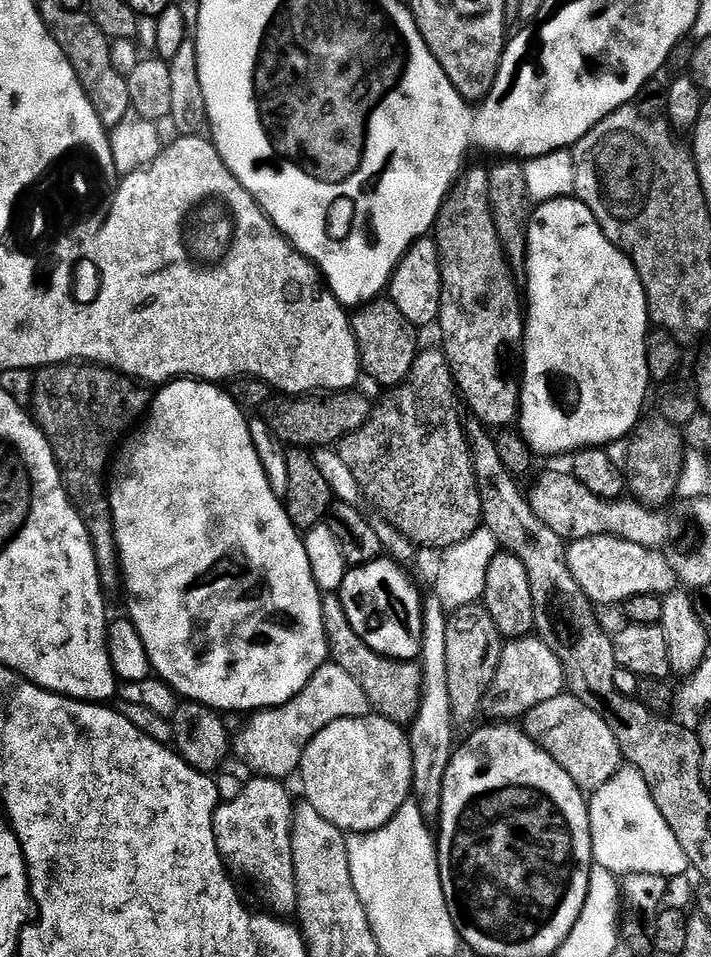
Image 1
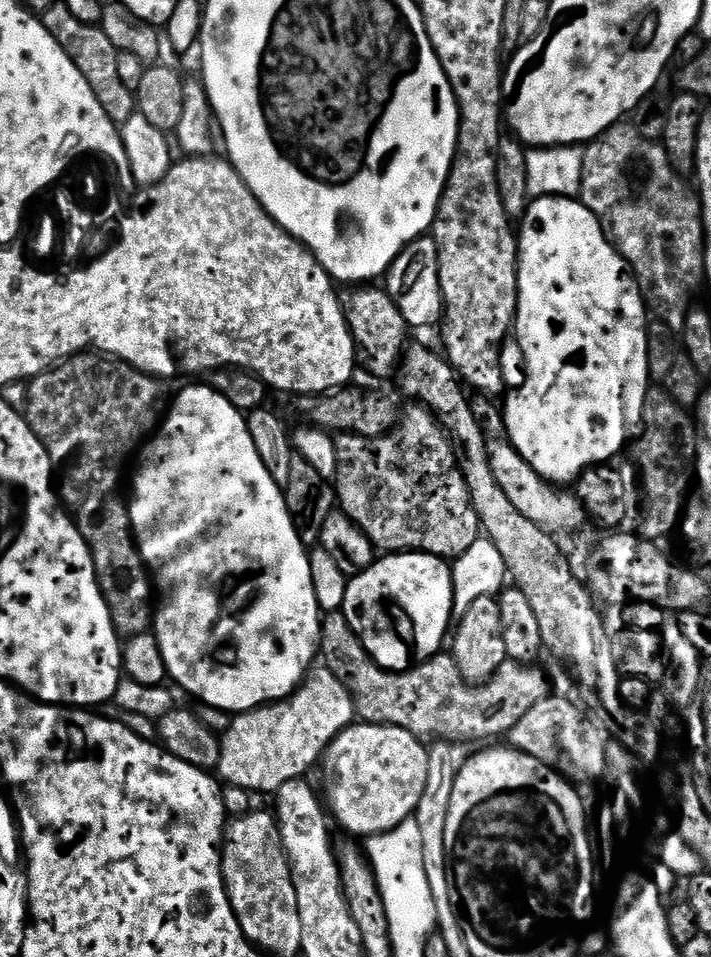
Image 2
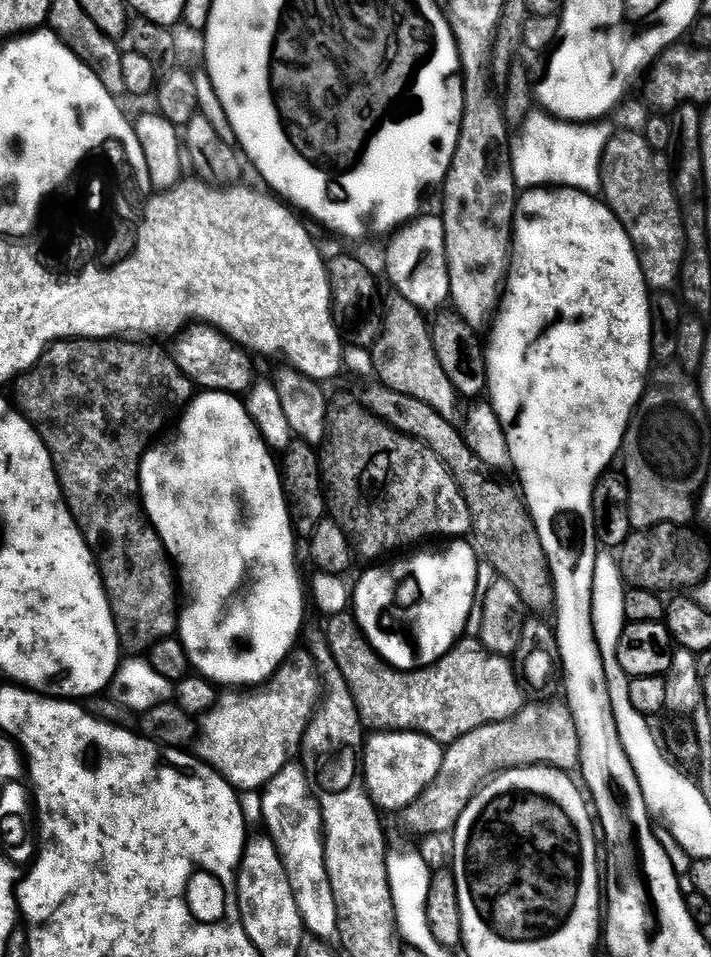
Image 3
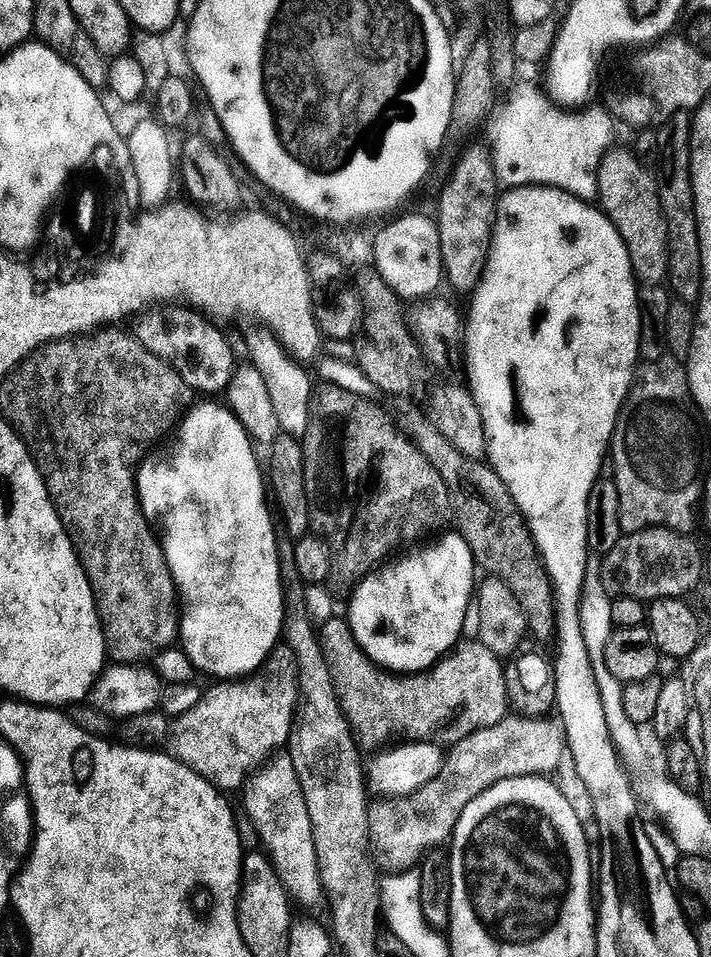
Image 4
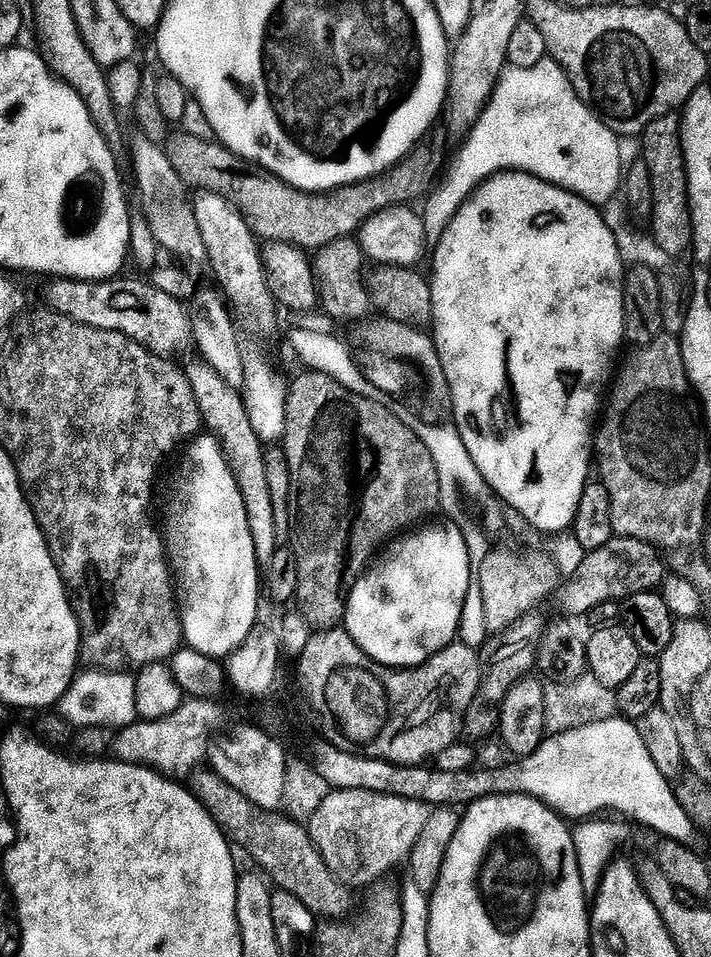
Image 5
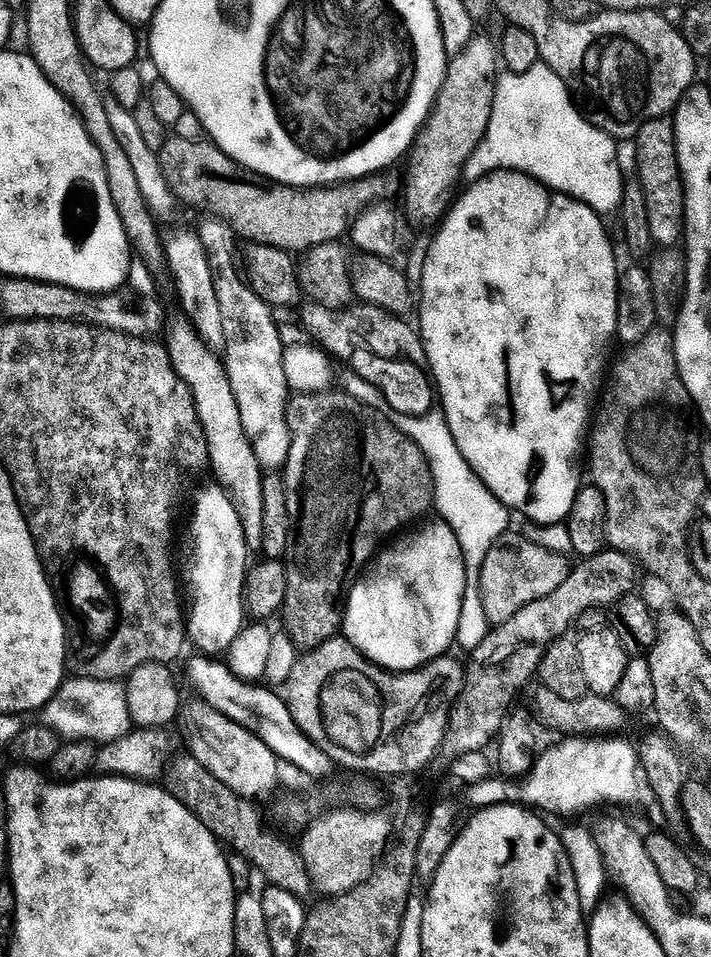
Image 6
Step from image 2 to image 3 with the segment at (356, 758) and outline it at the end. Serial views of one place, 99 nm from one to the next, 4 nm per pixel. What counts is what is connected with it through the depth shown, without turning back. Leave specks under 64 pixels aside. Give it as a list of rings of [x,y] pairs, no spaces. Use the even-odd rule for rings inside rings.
[[[376,732],[369,735],[362,744],[362,784],[373,805],[396,813],[407,808],[440,775],[444,749],[445,745],[417,732]]]

